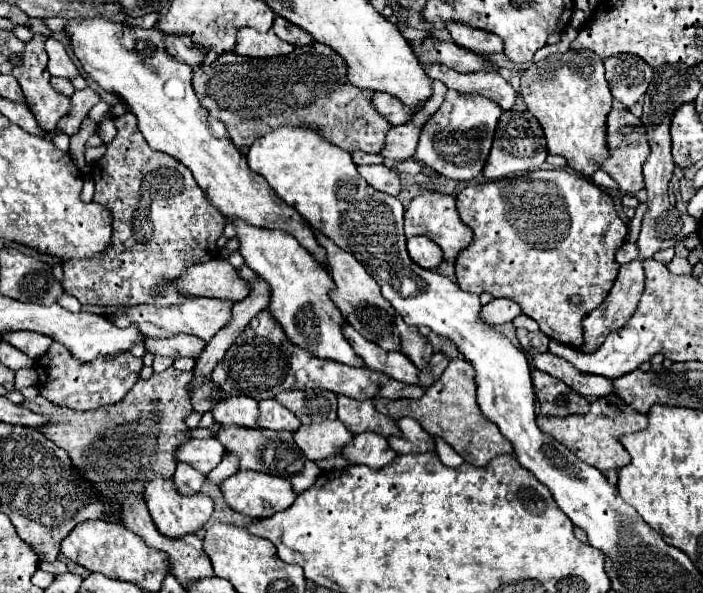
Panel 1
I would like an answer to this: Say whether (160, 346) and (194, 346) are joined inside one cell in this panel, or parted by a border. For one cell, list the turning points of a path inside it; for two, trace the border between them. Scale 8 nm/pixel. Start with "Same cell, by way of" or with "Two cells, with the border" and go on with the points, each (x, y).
Same cell, by way of (177, 344)

